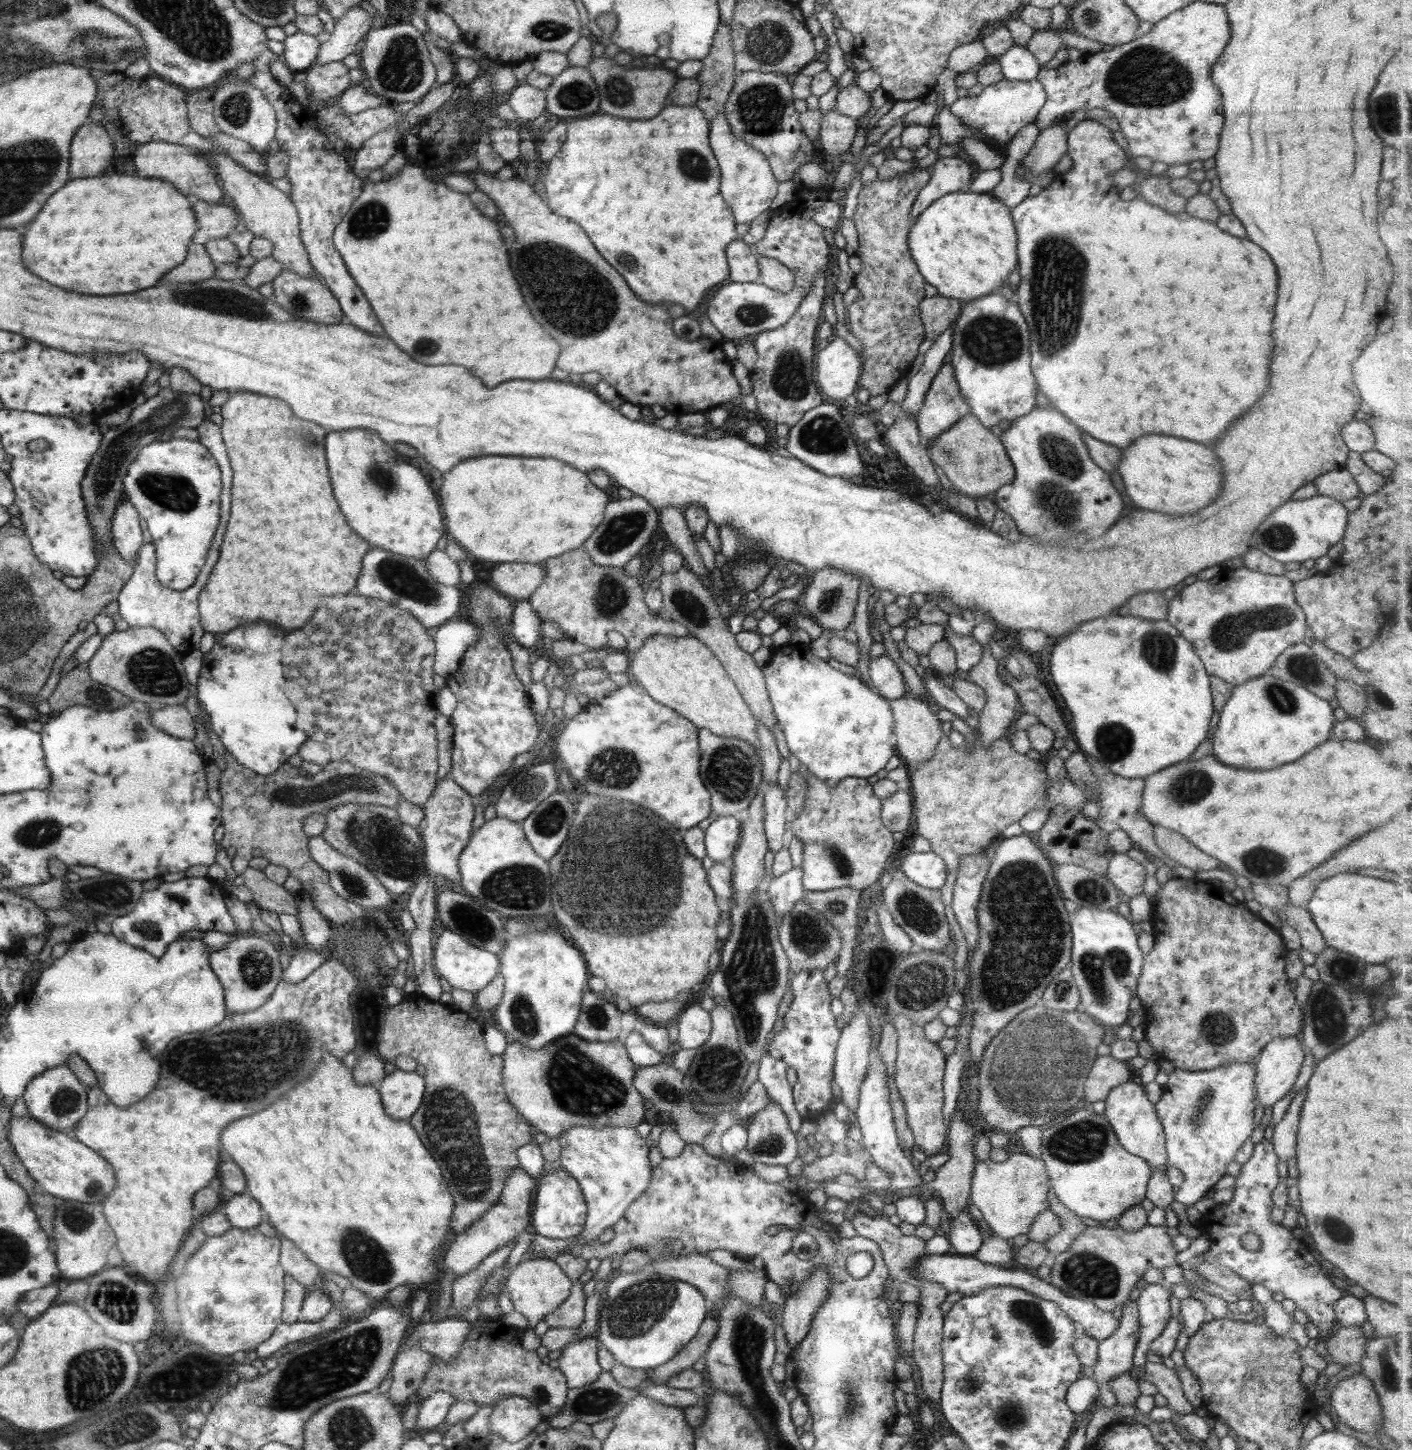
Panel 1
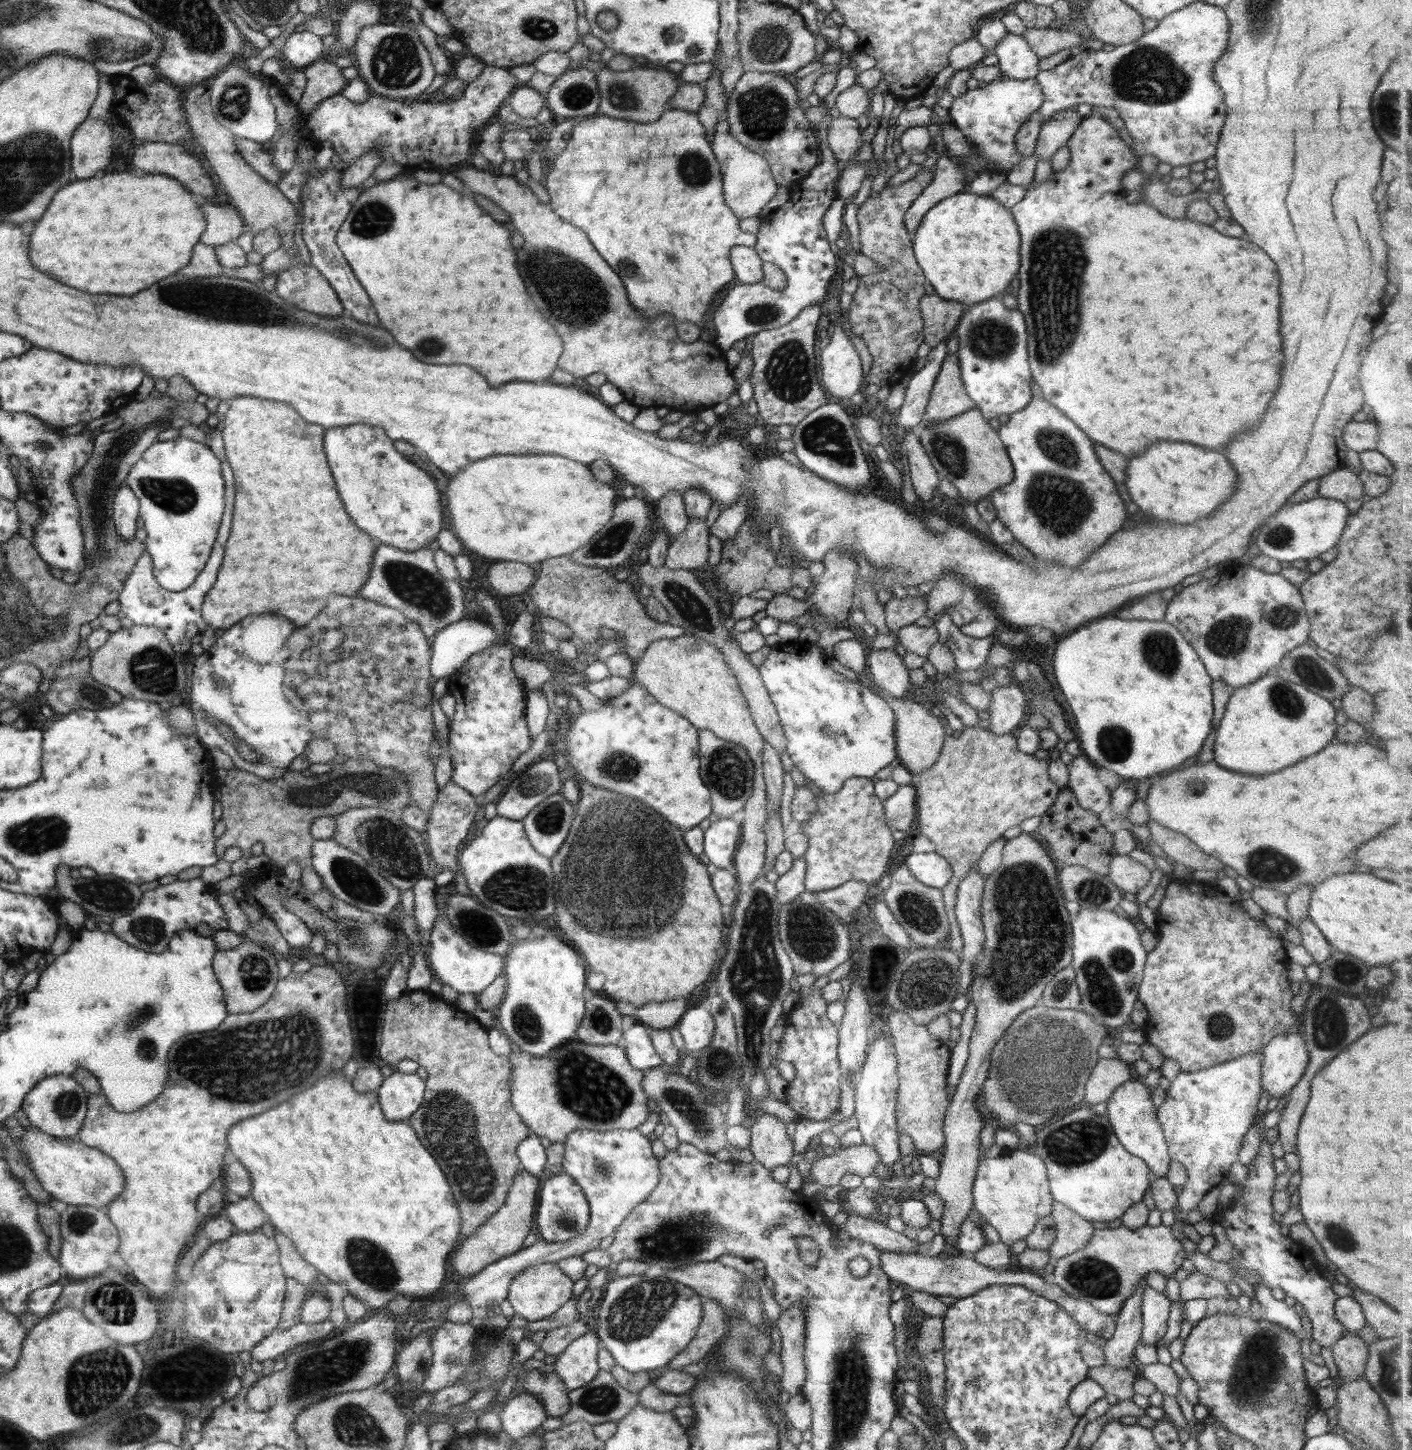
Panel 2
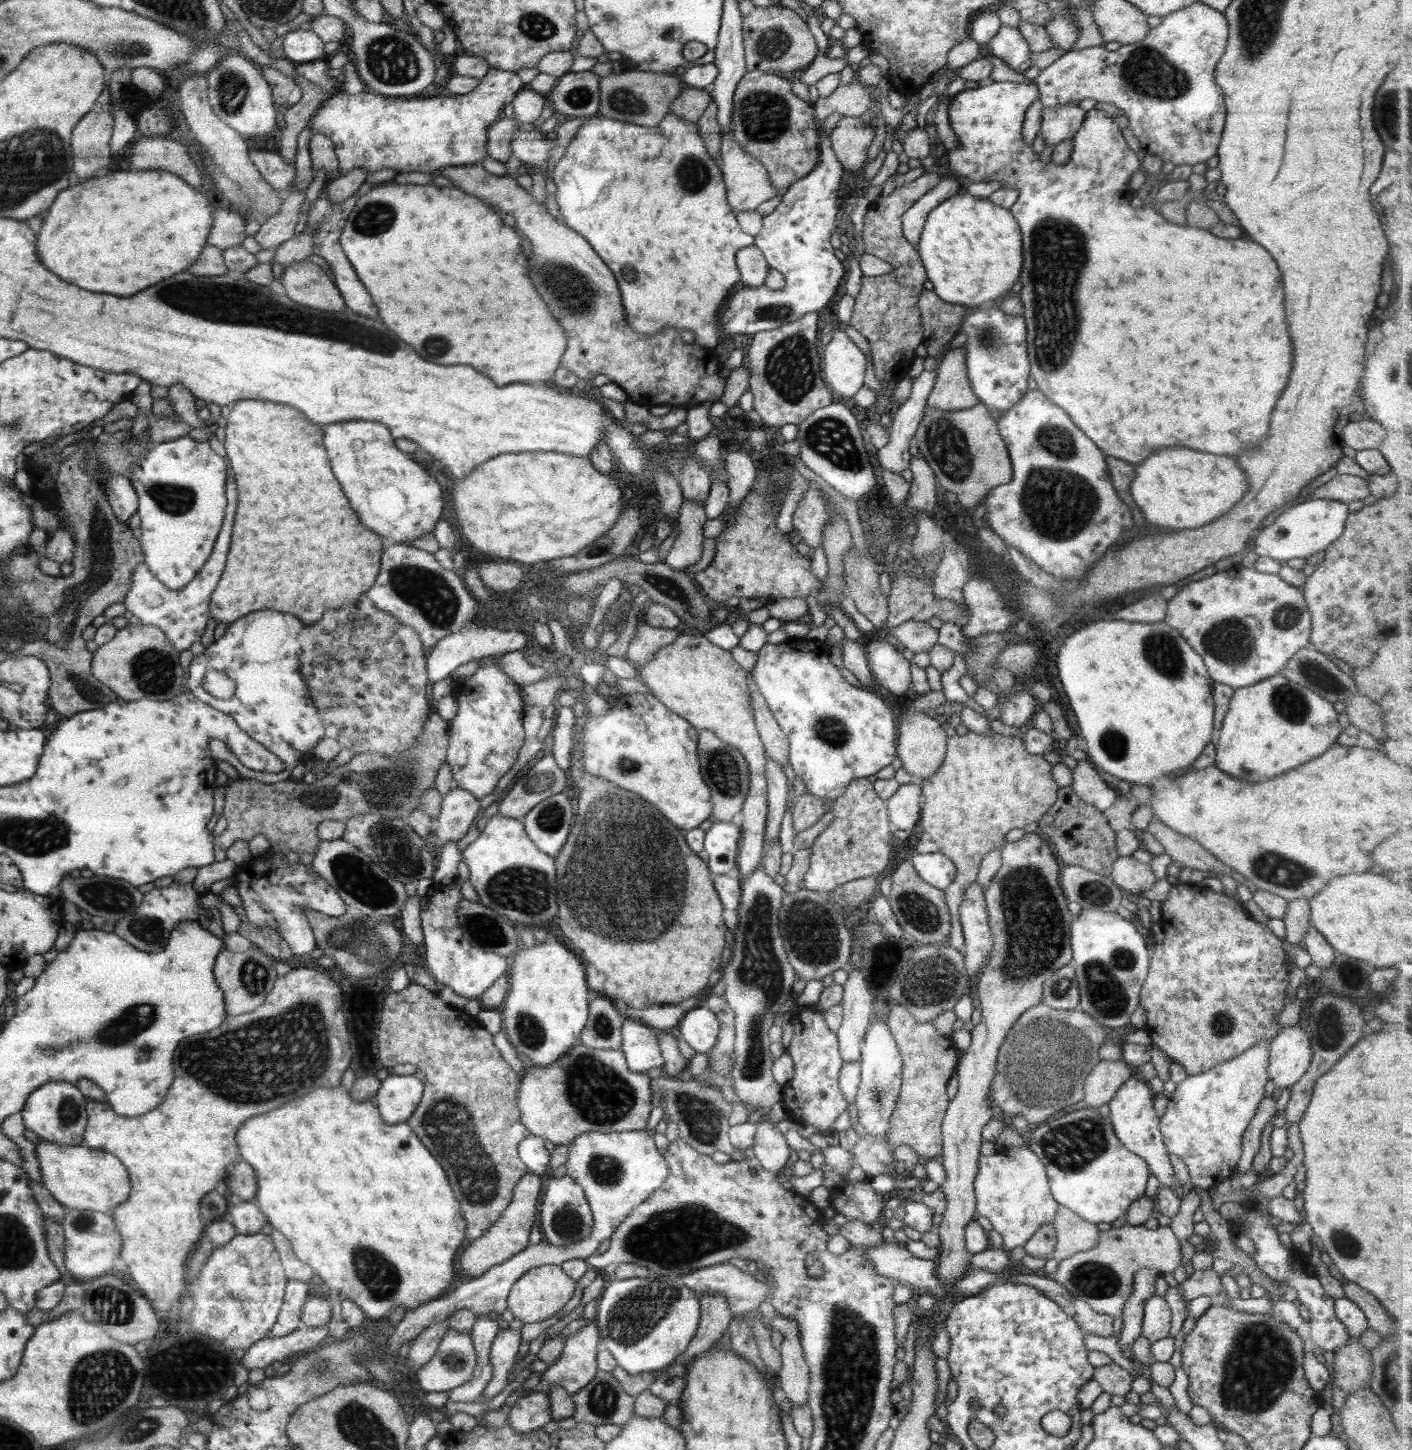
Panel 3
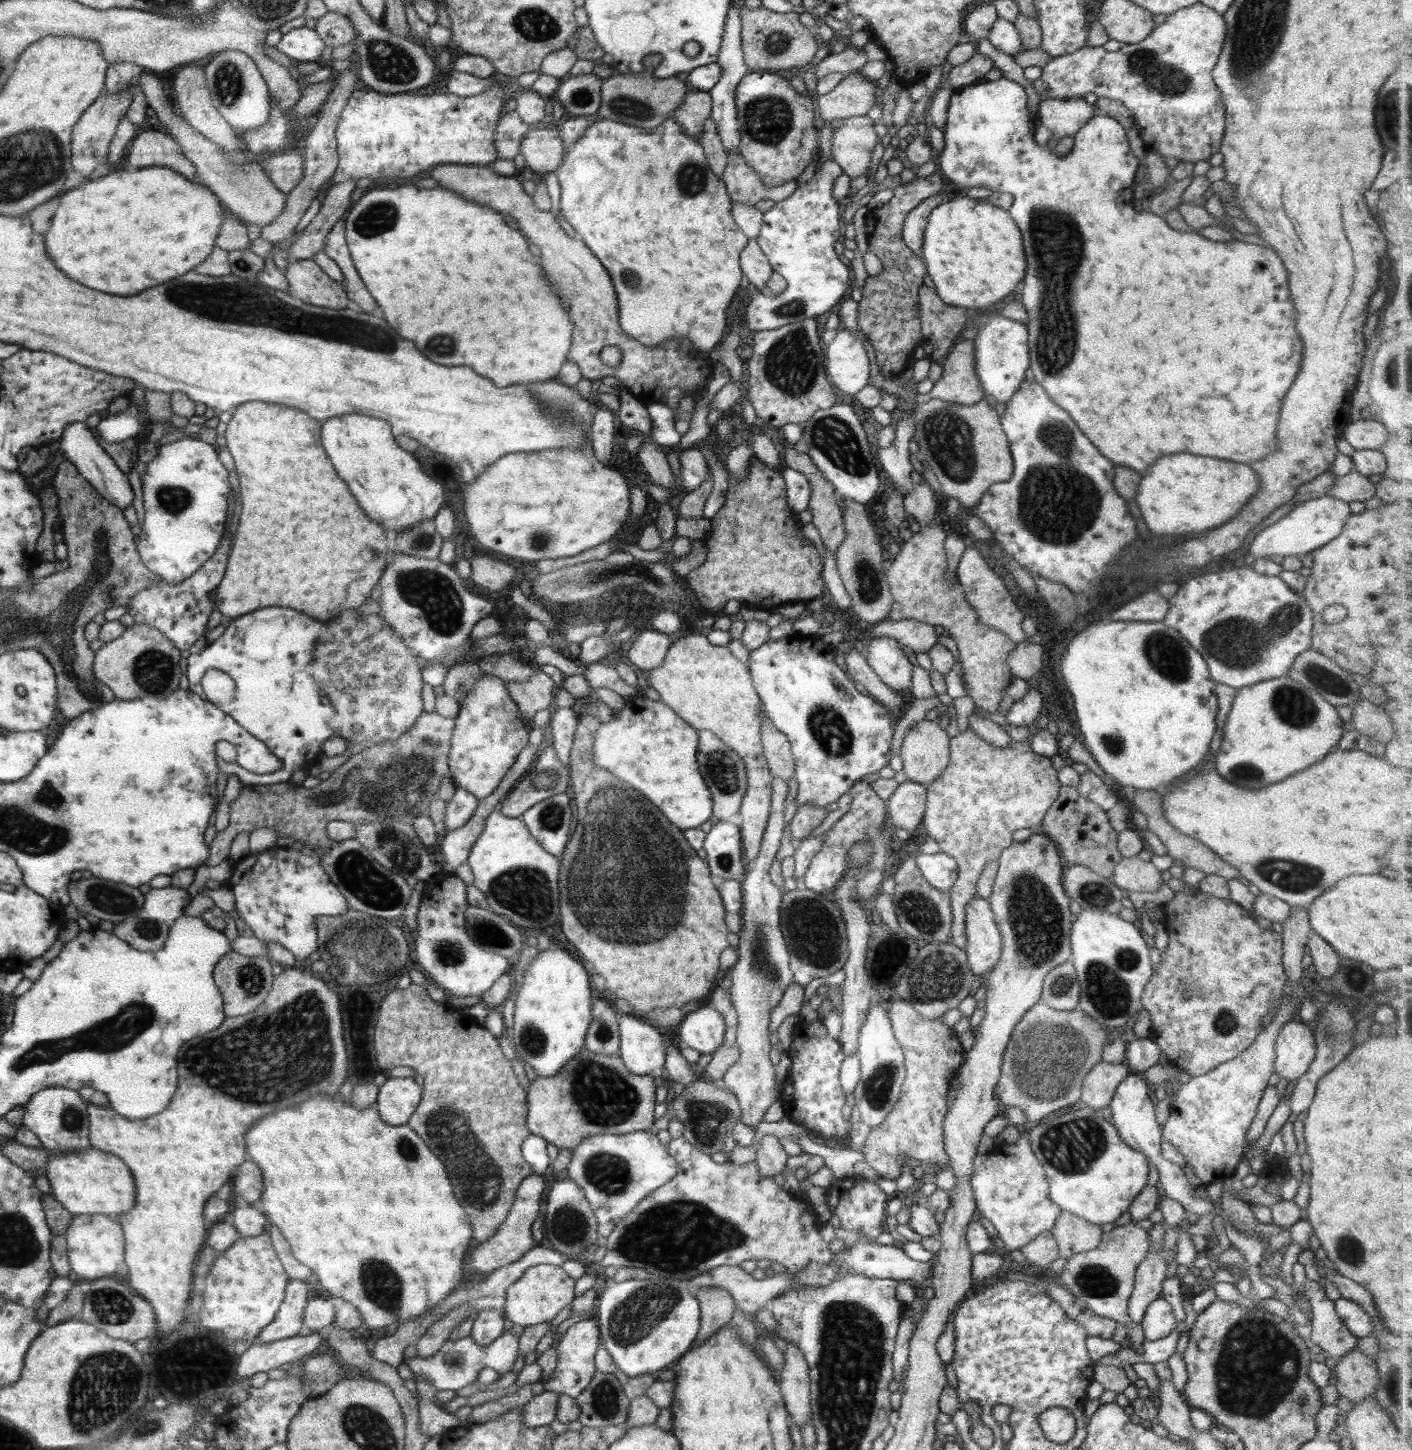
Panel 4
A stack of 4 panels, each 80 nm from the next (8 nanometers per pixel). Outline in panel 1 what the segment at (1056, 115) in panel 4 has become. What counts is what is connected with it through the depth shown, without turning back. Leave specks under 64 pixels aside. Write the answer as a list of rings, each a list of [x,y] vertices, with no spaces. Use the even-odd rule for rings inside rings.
[[[1064,122],[1053,123],[1048,128],[1039,131],[1034,146],[1019,162],[1028,168],[1028,174],[1038,177],[1045,170],[1052,171],[1053,166],[1067,154],[1067,134]]]

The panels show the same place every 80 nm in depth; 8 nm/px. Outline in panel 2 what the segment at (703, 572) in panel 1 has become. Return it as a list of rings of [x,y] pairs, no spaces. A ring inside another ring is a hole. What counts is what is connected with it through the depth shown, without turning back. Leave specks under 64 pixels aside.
[[[668,491],[660,502],[657,502],[657,514],[664,524],[663,530],[670,538],[677,537],[686,530],[689,518],[682,502],[682,495],[676,491]]]

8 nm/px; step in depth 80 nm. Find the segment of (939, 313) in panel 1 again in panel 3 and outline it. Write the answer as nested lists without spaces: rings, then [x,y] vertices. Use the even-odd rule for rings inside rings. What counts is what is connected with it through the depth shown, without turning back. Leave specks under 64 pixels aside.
[[[927,290],[919,294],[918,306],[923,328],[922,343],[929,356],[939,356],[949,349],[950,342],[960,332],[961,322],[969,308],[946,302],[935,292]]]

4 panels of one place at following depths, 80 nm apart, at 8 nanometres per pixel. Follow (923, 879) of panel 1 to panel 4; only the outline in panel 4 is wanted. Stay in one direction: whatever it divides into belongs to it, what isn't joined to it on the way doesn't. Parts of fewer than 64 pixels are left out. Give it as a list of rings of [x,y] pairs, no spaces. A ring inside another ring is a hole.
[[[938,851],[936,854],[918,853],[914,860],[923,874],[923,877],[938,890],[949,892],[954,881],[957,879],[957,862],[945,852]]]

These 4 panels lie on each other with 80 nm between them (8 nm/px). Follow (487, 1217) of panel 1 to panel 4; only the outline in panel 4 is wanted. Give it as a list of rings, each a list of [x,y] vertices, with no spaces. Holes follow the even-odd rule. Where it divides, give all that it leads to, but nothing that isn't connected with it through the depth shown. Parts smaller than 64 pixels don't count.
[[[530,1174],[524,1178],[517,1188],[512,1209],[505,1218],[505,1221],[499,1226],[499,1229],[486,1242],[480,1242],[478,1247],[470,1249],[468,1263],[474,1267],[476,1272],[486,1276],[493,1270],[518,1262],[535,1244],[532,1237],[532,1223],[536,1220],[540,1212],[540,1203],[542,1203],[542,1194],[544,1194],[546,1183],[542,1175]]]

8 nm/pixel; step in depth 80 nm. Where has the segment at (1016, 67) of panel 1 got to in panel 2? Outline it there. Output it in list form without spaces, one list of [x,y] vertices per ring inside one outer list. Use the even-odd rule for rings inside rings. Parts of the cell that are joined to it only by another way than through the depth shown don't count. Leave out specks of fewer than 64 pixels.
[[[1007,32],[993,48],[999,68],[1010,79],[1036,79],[1039,73],[1039,56],[1030,48],[1026,39],[1019,34]]]

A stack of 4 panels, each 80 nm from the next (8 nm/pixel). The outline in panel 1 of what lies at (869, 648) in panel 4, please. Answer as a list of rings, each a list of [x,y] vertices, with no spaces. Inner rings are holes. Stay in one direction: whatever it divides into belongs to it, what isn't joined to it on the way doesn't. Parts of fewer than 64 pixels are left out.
[[[887,653],[871,660],[869,674],[874,688],[877,688],[882,696],[896,700],[905,695],[906,684],[902,673]]]

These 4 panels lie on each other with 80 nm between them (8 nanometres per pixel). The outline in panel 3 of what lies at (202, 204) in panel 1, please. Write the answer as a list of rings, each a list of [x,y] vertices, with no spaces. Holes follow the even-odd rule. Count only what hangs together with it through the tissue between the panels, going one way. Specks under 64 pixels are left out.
[[[222,208],[213,210],[213,225],[212,228],[210,228],[207,244],[215,246],[221,251],[225,248],[242,245],[242,241],[248,237],[245,231],[245,225],[246,220],[243,218],[242,214],[238,213],[236,210],[224,210]]]

